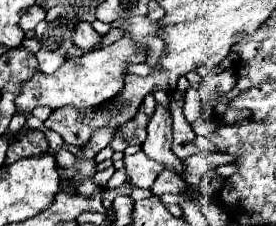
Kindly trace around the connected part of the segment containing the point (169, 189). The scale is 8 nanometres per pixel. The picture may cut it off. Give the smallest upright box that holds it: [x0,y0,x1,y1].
[151,173,185,195]

